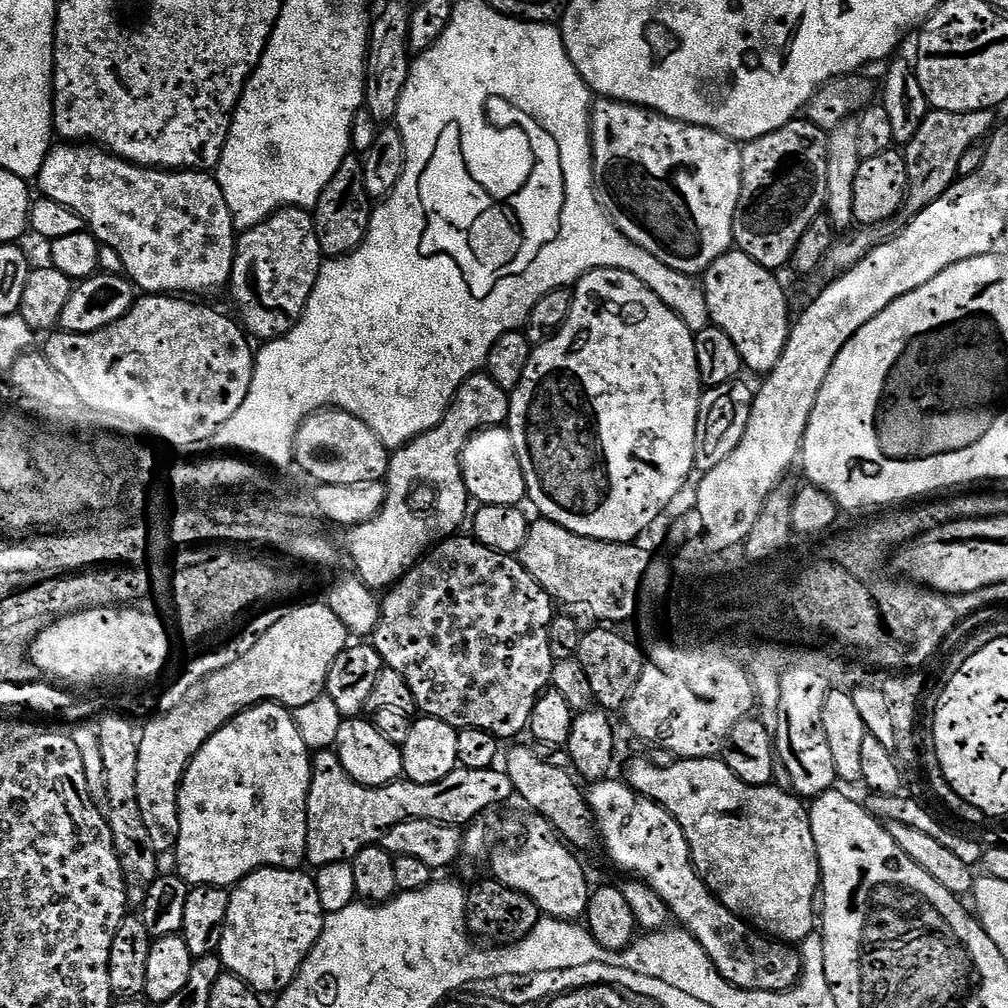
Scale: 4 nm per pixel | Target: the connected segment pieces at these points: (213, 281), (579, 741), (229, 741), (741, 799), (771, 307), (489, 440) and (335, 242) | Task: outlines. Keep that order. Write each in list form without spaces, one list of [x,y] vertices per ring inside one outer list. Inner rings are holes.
[[[64,142],[53,147],[49,152],[46,162],[42,166],[38,177],[38,185],[47,199],[54,202],[62,202],[70,210],[74,210],[84,219],[85,225],[101,245],[112,247],[121,256],[122,266],[129,280],[144,294],[192,294],[188,292],[212,292],[229,283],[232,279],[232,267],[236,261],[236,245],[238,243],[238,229],[232,220],[230,206],[226,206],[226,198],[218,186],[215,175],[204,170],[161,170],[158,168],[144,168],[138,164],[130,168],[124,163],[123,158],[116,156],[99,146],[93,146],[88,142]]]
[[[557,660],[552,665],[551,687],[566,703],[574,714],[579,714],[572,721],[570,738],[566,745],[566,753],[572,759],[571,767],[575,775],[581,781],[595,782],[603,780],[609,775],[612,768],[612,759],[616,756],[616,732],[612,729],[612,720],[607,711],[595,710],[596,712],[584,712],[588,707],[593,707],[594,701],[590,690],[590,678],[586,678],[586,670],[582,670],[579,660]],[[580,712],[584,712],[580,716]],[[576,767],[576,768],[575,768]],[[584,779],[584,780],[583,780]]]
[[[265,702],[252,708],[245,708],[240,715],[235,716],[230,723],[218,731],[205,742],[198,750],[198,754],[188,763],[188,769],[184,772],[184,780],[180,783],[178,794],[178,842],[174,849],[176,856],[176,868],[179,878],[189,886],[202,888],[231,889],[240,883],[252,872],[260,868],[290,868],[299,869],[305,863],[308,855],[308,795],[312,785],[312,756],[308,749],[308,741],[304,740],[300,728],[296,723],[293,713],[283,704]]]
[[[720,758],[677,759],[669,768],[659,768],[648,760],[632,760],[628,764],[628,772],[627,784],[640,796],[663,806],[676,819],[678,826],[682,826],[696,871],[713,896],[722,906],[726,906],[726,910],[773,941],[789,946],[799,945],[799,940],[806,939],[815,924],[817,927],[818,893],[822,888],[820,863],[808,812],[791,791],[788,793],[777,786],[742,782]]]
[[[739,250],[725,252],[702,273],[709,321],[730,334],[730,342],[738,346],[741,365],[759,374],[770,373],[778,366],[790,331],[788,296],[772,276],[775,275],[769,269]]]
[[[507,427],[482,428],[470,437],[460,455],[460,465],[468,495],[477,505],[520,506],[525,503],[526,476],[520,465],[520,453],[514,450],[514,438]]]
[[[349,154],[342,162],[342,166],[338,166],[338,174],[334,174],[330,186],[326,186],[322,198],[318,200],[314,209],[321,253],[335,258],[349,256],[359,248],[368,234],[373,207],[374,201],[366,194],[363,159],[359,155]]]

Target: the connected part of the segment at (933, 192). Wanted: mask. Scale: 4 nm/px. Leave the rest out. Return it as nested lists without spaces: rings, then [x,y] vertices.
[[[986,108],[973,112],[929,111],[920,121],[920,129],[906,145],[908,162],[908,194],[902,209],[905,217],[917,216],[930,202],[938,202],[949,186],[958,179],[958,162],[966,150],[977,147],[993,131],[993,113]]]

